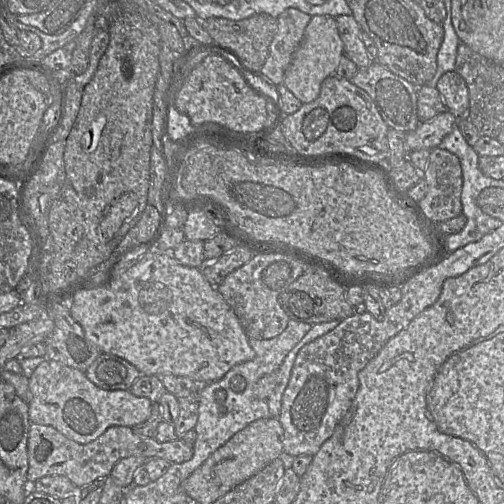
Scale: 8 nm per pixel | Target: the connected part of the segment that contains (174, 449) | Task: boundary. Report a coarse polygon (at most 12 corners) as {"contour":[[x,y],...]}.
{"contour":[[31,424],[28,486],[62,475],[76,488],[110,476],[131,456],[177,464],[180,439],[160,443],[111,426],[80,444]]}

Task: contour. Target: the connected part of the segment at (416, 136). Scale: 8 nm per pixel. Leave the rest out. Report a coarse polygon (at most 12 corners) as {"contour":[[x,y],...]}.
{"contour":[[449,110],[406,133],[405,152],[439,146],[457,126]]}

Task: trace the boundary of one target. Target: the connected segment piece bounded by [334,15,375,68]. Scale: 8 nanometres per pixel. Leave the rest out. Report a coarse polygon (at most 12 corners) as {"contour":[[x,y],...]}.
{"contour":[[351,15],[334,17],[344,54],[359,68],[373,60]]}

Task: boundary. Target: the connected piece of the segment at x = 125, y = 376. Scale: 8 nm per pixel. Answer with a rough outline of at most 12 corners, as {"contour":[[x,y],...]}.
{"contour":[[101,353],[85,374],[107,391],[129,390],[142,375]]}

